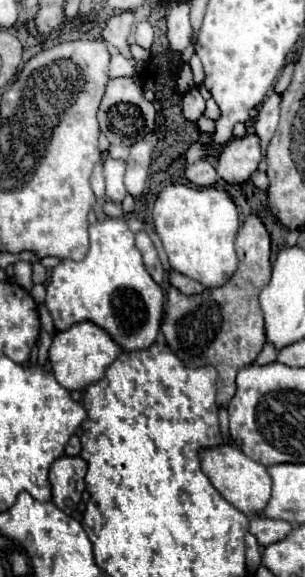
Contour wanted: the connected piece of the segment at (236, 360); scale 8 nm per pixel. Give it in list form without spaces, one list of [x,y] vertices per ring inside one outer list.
[[[248,216],[238,230],[236,254],[240,258],[238,272],[222,288],[212,288],[196,296],[186,296],[170,286],[162,320],[162,334],[166,338],[166,344],[184,362],[184,366],[198,368],[210,364],[218,370],[218,406],[228,406],[232,394],[236,392],[236,370],[252,364],[266,342],[264,316],[258,304],[258,292],[268,284],[272,264],[270,236],[258,216]]]

